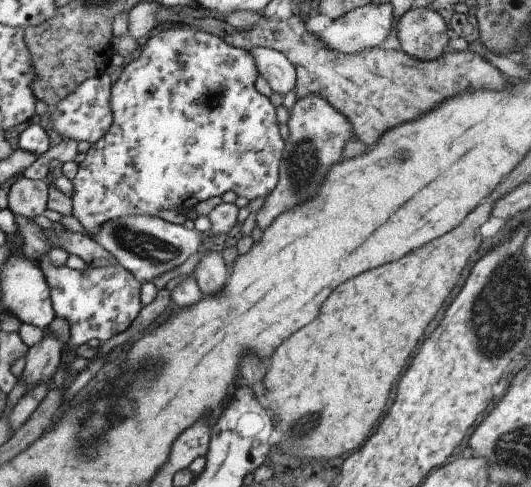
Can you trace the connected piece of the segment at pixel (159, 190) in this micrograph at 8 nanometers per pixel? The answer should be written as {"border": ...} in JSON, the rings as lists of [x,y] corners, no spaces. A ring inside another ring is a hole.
{"border":[[[172,24],[172,27],[169,28],[156,28],[156,34],[153,33],[147,38],[145,44],[140,46],[136,51],[138,53],[138,57],[131,60],[128,64],[123,65],[122,72],[117,76],[117,79],[111,86],[111,93],[109,98],[109,107],[112,113],[112,120],[111,125],[108,127],[106,134],[99,138],[94,144],[91,144],[88,150],[85,152],[84,159],[77,165],[77,170],[74,178],[72,178],[71,185],[72,185],[72,192],[71,192],[71,203],[72,203],[72,210],[71,215],[78,220],[78,224],[82,227],[84,232],[89,233],[92,235],[96,233],[99,229],[101,224],[104,224],[106,221],[111,221],[112,219],[121,219],[122,217],[128,217],[129,215],[134,216],[145,216],[145,217],[160,217],[157,216],[162,211],[178,211],[182,213],[186,213],[187,211],[192,210],[198,202],[204,202],[206,198],[212,198],[212,196],[220,196],[224,194],[224,192],[228,192],[231,190],[236,194],[236,196],[244,196],[248,200],[252,200],[252,198],[262,198],[265,197],[267,194],[272,192],[272,189],[276,186],[278,182],[277,172],[279,169],[279,162],[282,156],[282,149],[284,142],[280,135],[278,135],[278,124],[276,122],[276,115],[275,115],[275,106],[269,101],[268,97],[261,96],[255,89],[254,89],[254,80],[258,76],[256,67],[254,66],[252,57],[247,53],[245,49],[237,49],[232,48],[224,39],[221,39],[219,36],[215,37],[214,35],[210,35],[204,31],[196,31],[192,27],[189,27],[186,24],[178,25]]]}

